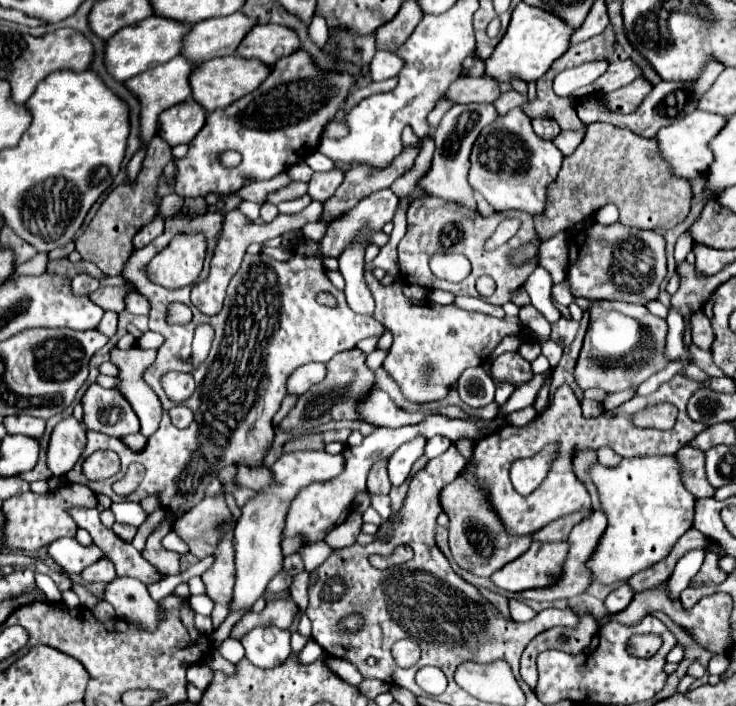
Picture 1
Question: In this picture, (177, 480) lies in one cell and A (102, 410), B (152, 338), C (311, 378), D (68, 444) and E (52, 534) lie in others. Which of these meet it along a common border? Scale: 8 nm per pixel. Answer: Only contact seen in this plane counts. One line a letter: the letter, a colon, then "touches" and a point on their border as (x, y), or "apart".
A: touches (99, 431)
B: touches (161, 335)
C: touches (299, 367)
D: touches (81, 452)
E: touches (85, 485)

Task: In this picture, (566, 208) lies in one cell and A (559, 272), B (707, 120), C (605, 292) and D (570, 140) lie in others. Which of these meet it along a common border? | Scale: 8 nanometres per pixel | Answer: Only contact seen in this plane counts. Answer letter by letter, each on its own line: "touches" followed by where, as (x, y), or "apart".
A: touches (553, 236)
B: touches (666, 163)
C: touches (637, 228)
D: touches (579, 144)

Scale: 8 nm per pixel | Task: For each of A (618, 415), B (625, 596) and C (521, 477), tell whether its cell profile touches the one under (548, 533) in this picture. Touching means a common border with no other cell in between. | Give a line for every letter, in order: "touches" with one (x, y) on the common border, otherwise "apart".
A: touches (560, 517)
B: apart
C: apart

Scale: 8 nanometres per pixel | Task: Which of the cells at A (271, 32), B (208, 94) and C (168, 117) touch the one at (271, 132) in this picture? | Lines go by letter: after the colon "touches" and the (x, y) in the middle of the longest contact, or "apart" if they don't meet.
A: touches (282, 57)
B: touches (241, 97)
C: touches (200, 129)

